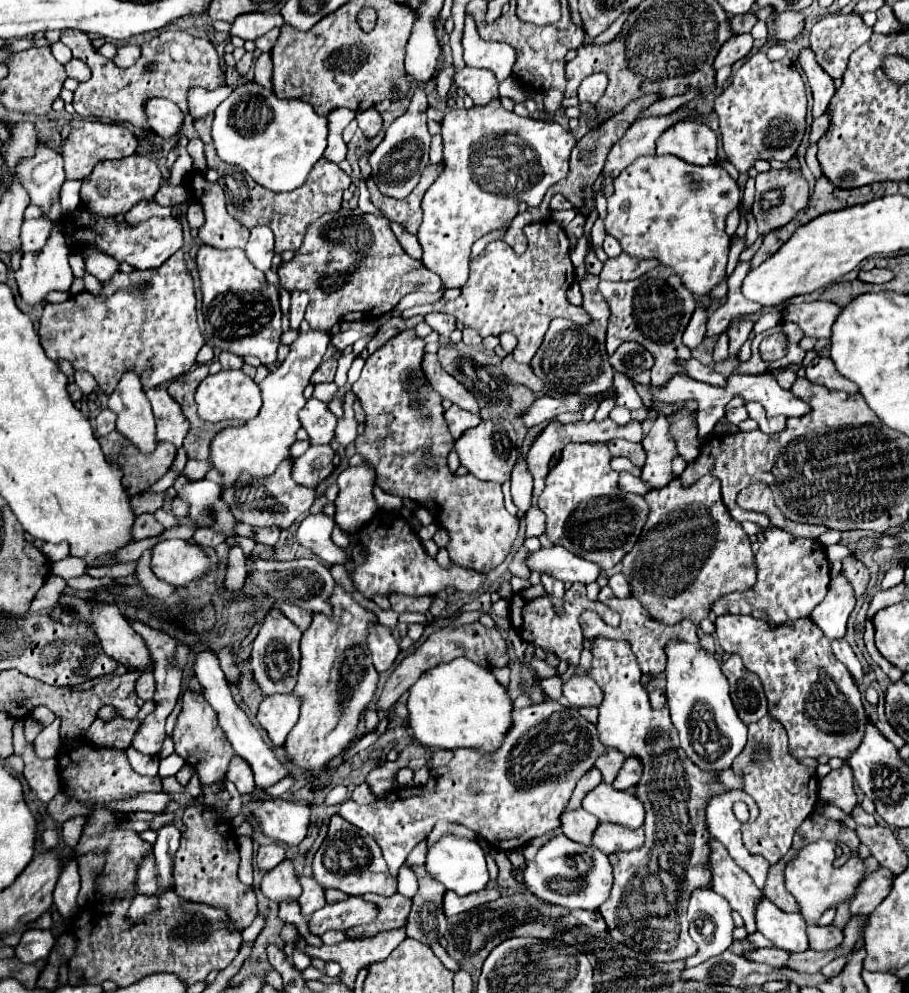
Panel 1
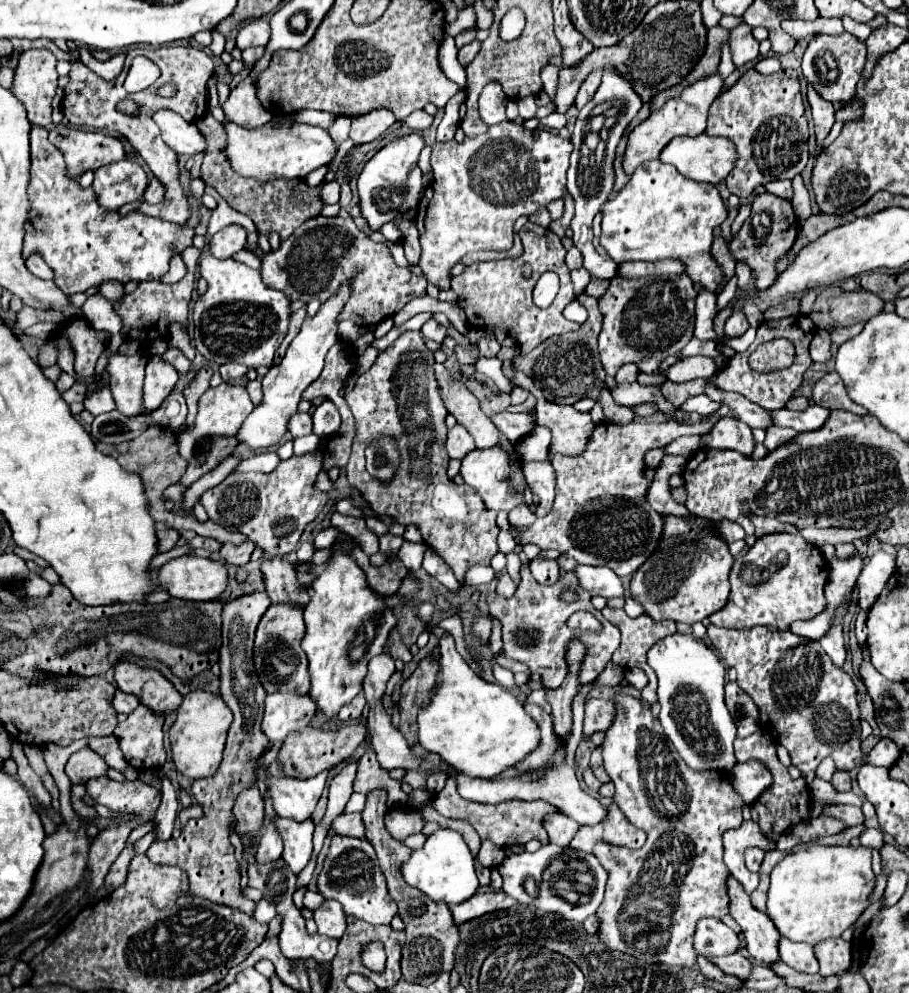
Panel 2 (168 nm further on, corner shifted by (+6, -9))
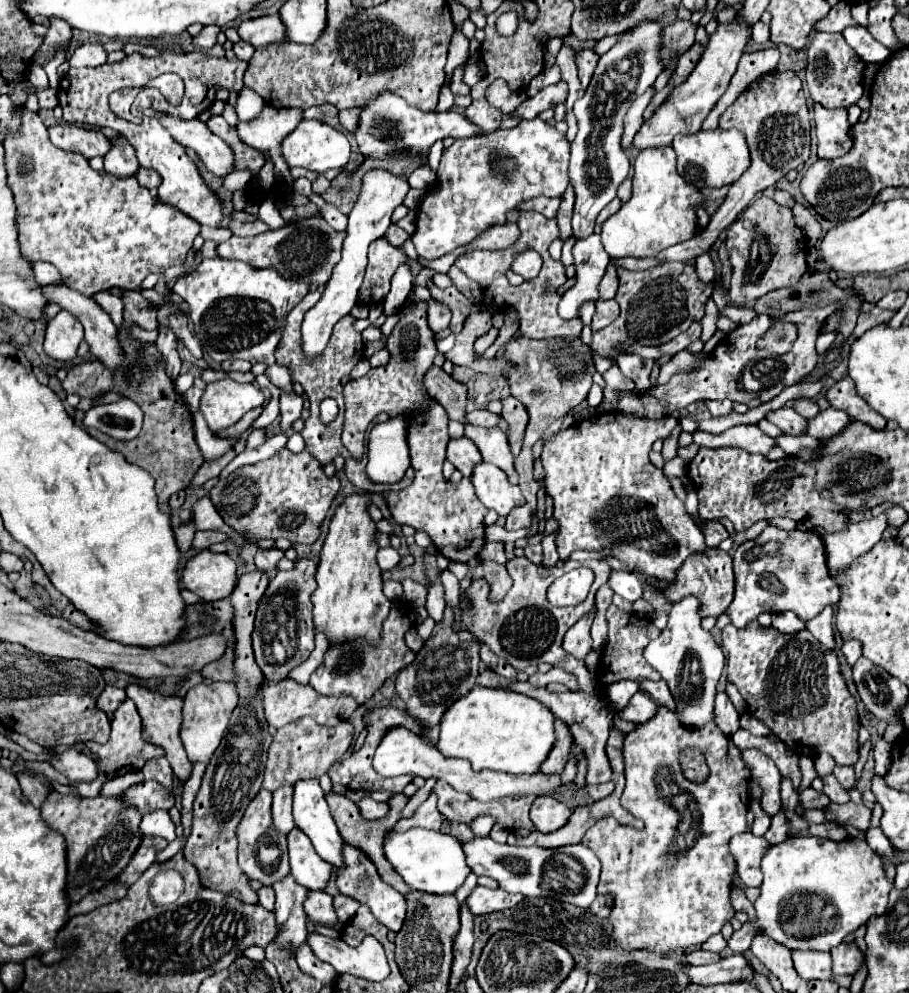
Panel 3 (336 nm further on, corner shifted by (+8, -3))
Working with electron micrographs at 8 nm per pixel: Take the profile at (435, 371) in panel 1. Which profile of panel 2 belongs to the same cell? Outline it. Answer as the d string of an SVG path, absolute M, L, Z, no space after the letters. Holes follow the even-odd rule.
M436 363L434 369L440 385L440 395L448 413L454 415L456 421L466 427L466 431L474 437L476 447L488 449L502 445L500 431L496 431L494 423L480 411L478 399L470 393L470 389L462 381L454 379L442 363Z

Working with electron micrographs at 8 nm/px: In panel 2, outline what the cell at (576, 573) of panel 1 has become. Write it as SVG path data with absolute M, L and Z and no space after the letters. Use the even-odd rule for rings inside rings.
M580 565L574 569L580 581L580 587L588 589L592 595L602 595L602 597L624 597L626 589L616 577L616 573L608 567L588 567Z

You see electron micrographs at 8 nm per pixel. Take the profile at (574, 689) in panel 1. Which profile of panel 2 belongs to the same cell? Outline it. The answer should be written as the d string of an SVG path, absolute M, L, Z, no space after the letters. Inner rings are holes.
M590 699L586 701L586 717L584 717L584 739L590 741L590 737L598 731L608 731L612 725L612 719L616 717L616 705L612 701L604 699Z

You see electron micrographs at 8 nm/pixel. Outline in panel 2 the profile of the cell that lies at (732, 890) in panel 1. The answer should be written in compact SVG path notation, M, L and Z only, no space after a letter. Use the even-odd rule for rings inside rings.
M728 877L728 895L730 895L730 915L736 919L736 923L744 931L748 953L760 963L766 963L766 965L778 963L780 933L774 927L774 923L768 919L766 913L756 911L752 907L748 893L742 889L742 885L734 877Z

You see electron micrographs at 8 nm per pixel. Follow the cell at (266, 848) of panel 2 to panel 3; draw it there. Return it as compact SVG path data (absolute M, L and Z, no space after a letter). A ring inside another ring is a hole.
M284 785L282 789L274 791L272 799L272 827L286 835L294 827L292 819L292 785Z

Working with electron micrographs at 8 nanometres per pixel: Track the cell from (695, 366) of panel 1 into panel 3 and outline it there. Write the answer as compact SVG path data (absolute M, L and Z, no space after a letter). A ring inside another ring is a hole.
M780 407L780 409L768 411L766 419L790 435L798 435L806 431L806 419L800 417L792 407Z

